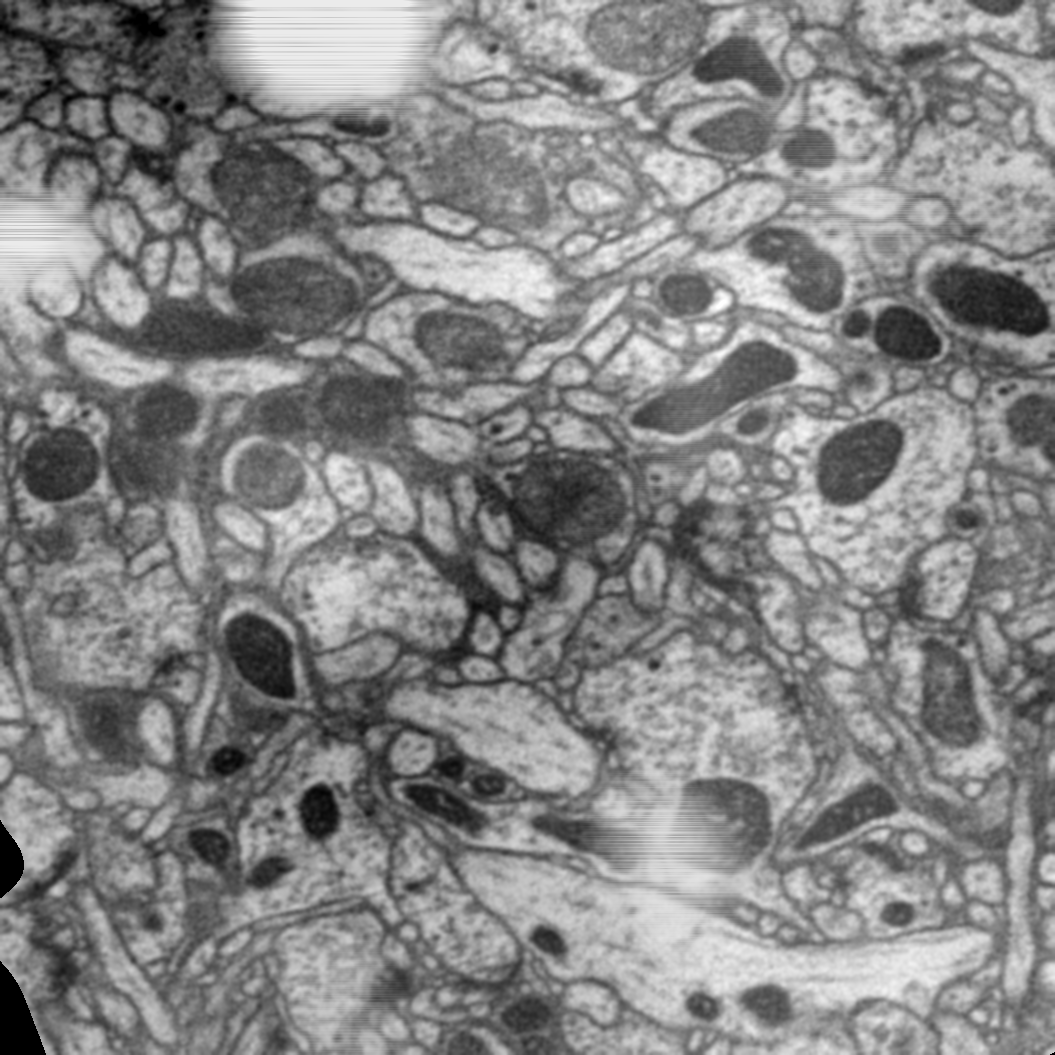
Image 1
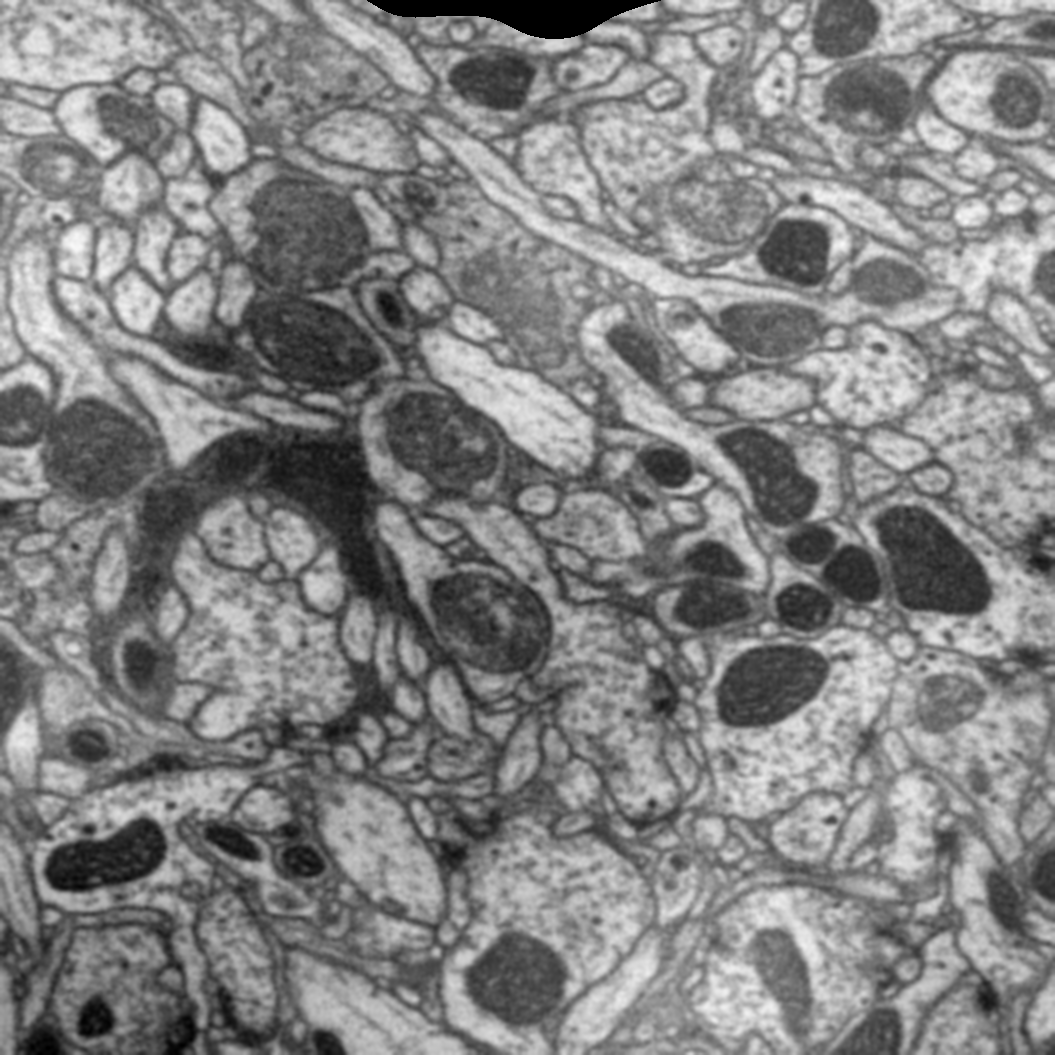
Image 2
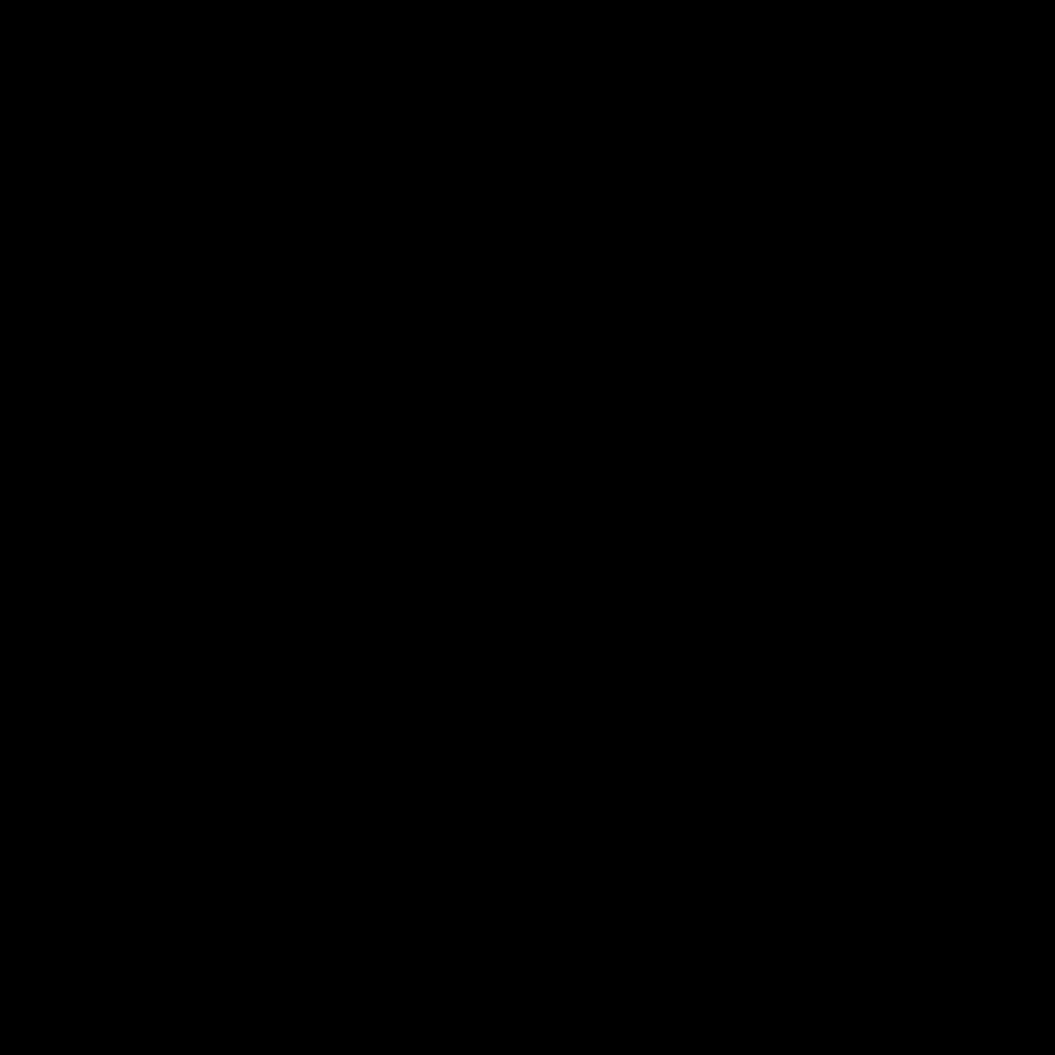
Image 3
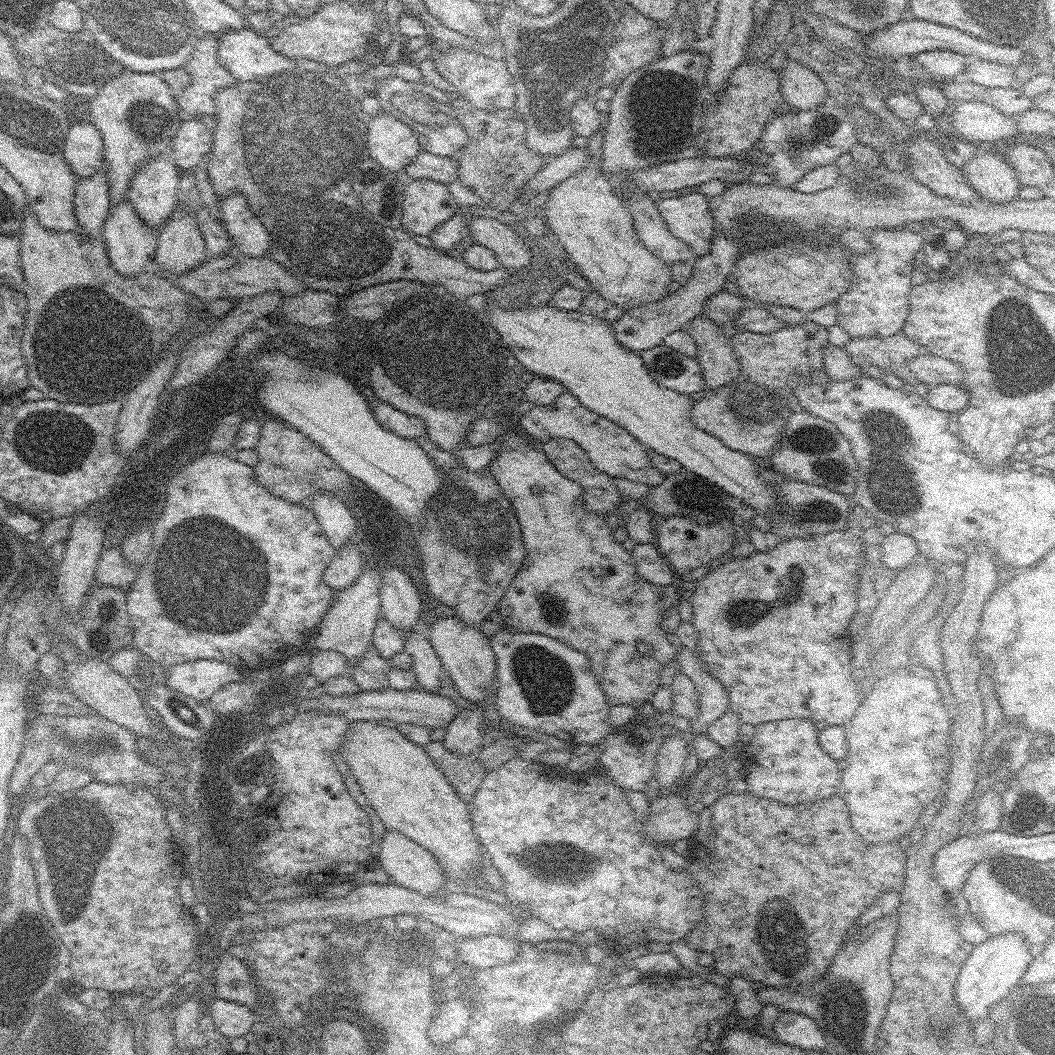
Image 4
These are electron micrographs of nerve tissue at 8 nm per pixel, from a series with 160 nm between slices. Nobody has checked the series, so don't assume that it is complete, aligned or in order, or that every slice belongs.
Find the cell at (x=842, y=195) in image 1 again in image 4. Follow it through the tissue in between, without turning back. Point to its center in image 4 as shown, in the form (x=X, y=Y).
(x=933, y=370)

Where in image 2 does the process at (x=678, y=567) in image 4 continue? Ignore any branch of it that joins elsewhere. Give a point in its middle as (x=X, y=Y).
(x=695, y=650)

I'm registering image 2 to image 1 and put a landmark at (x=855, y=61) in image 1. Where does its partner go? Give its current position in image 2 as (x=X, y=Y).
(x=906, y=303)

